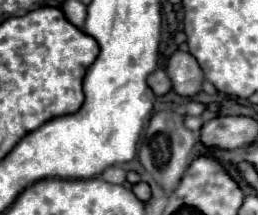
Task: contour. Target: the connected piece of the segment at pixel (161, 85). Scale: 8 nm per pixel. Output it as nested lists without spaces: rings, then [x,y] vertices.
[[[157,68],[155,72],[151,72],[149,78],[147,78],[147,84],[149,84],[149,88],[153,90],[155,96],[163,96],[163,94],[167,94],[171,90],[171,82],[169,82],[163,68]]]

